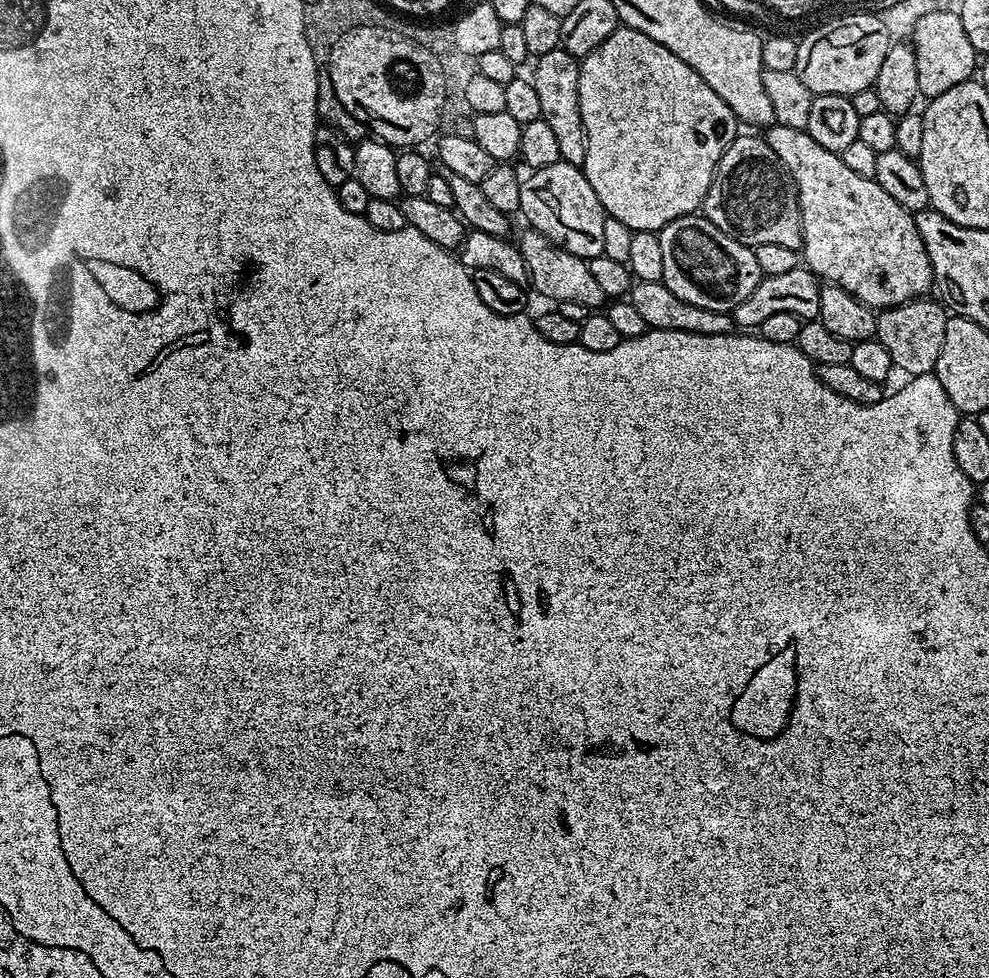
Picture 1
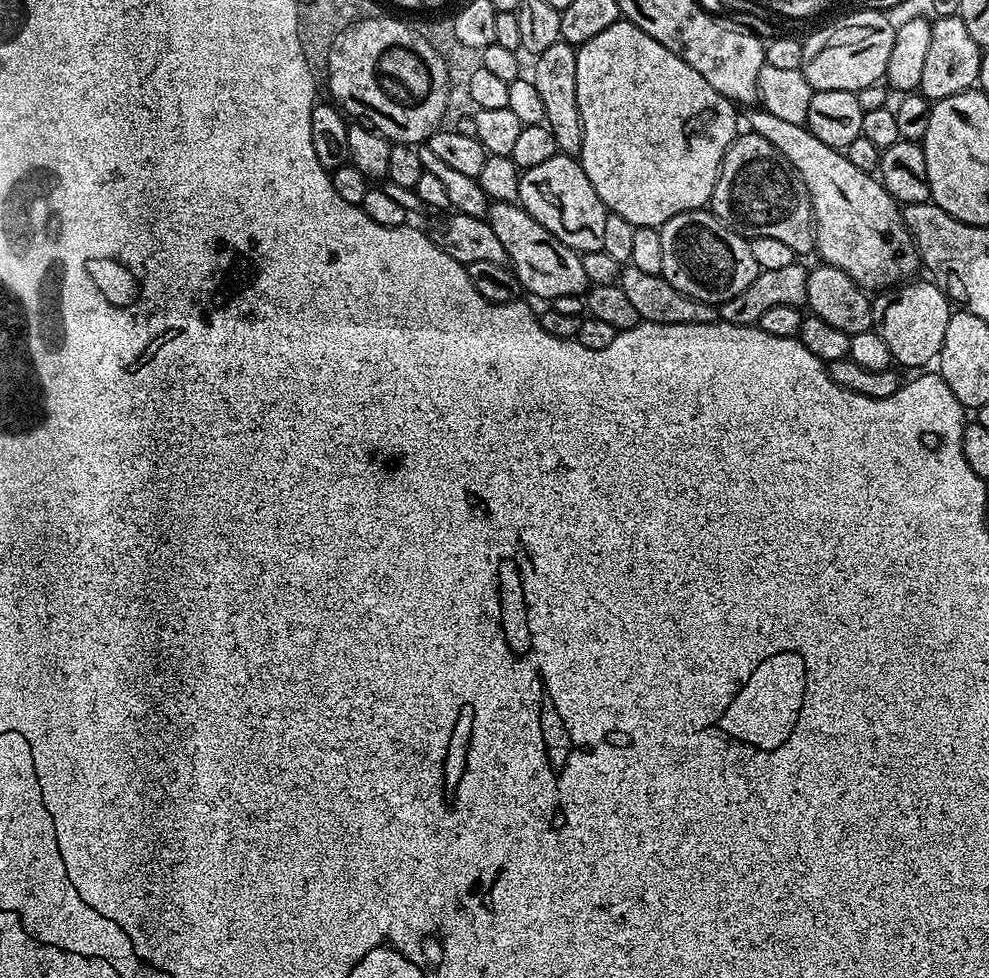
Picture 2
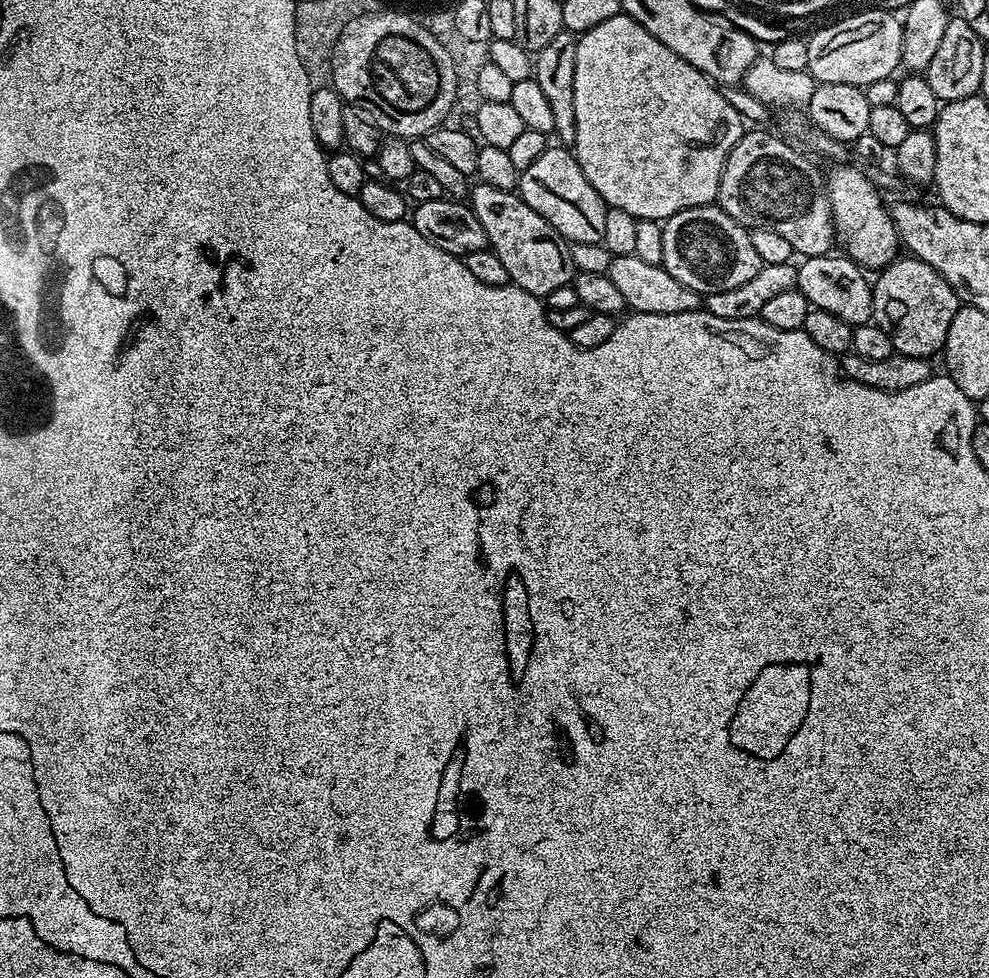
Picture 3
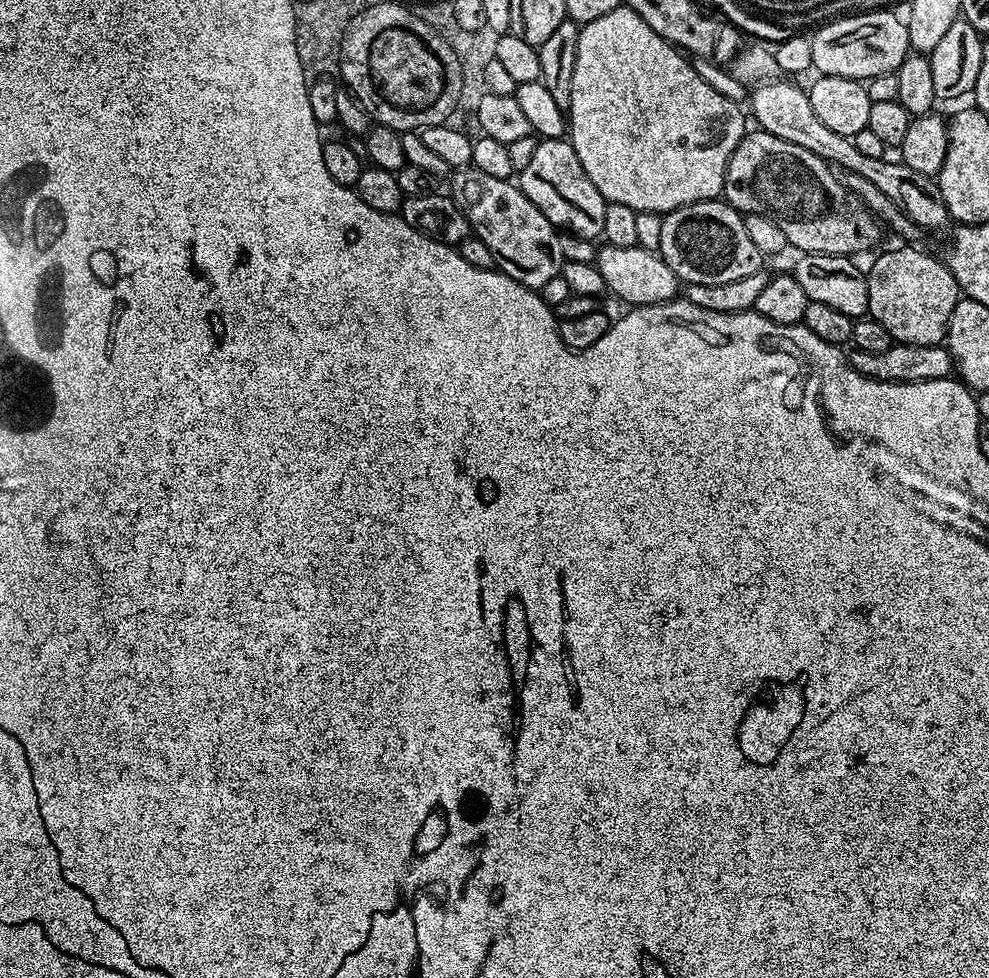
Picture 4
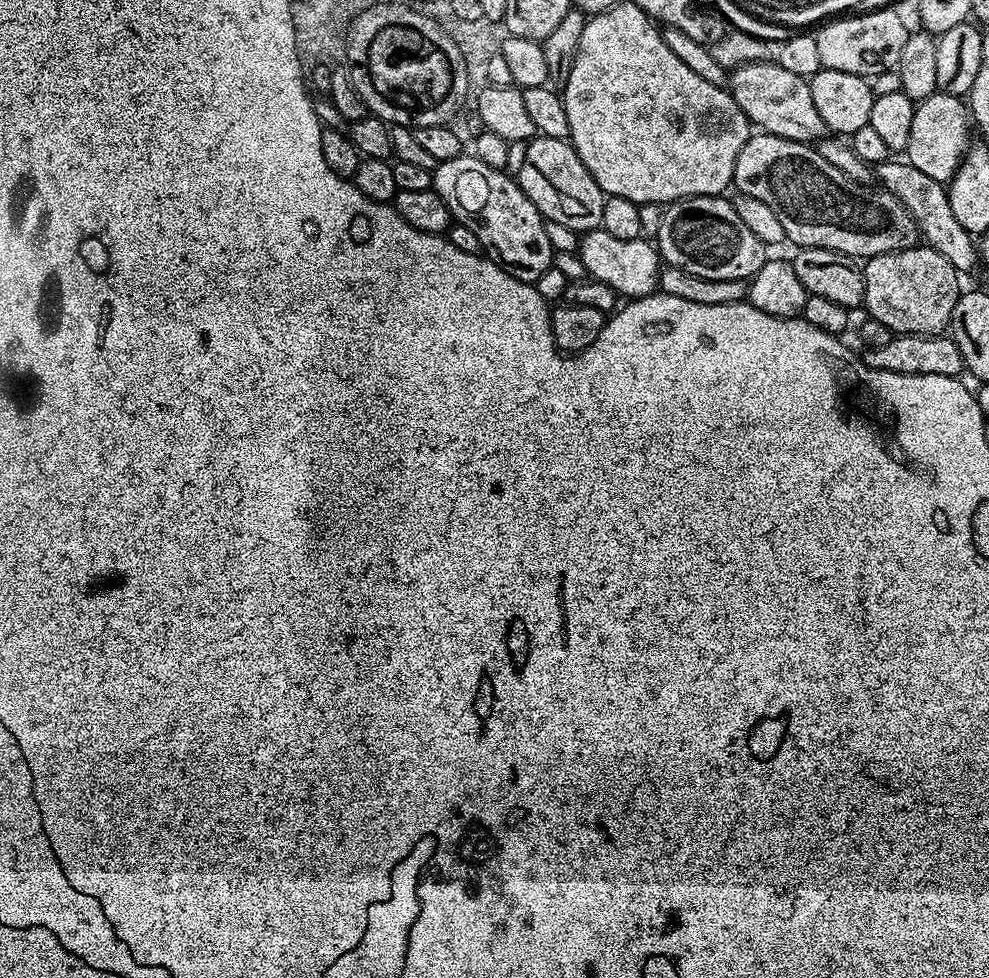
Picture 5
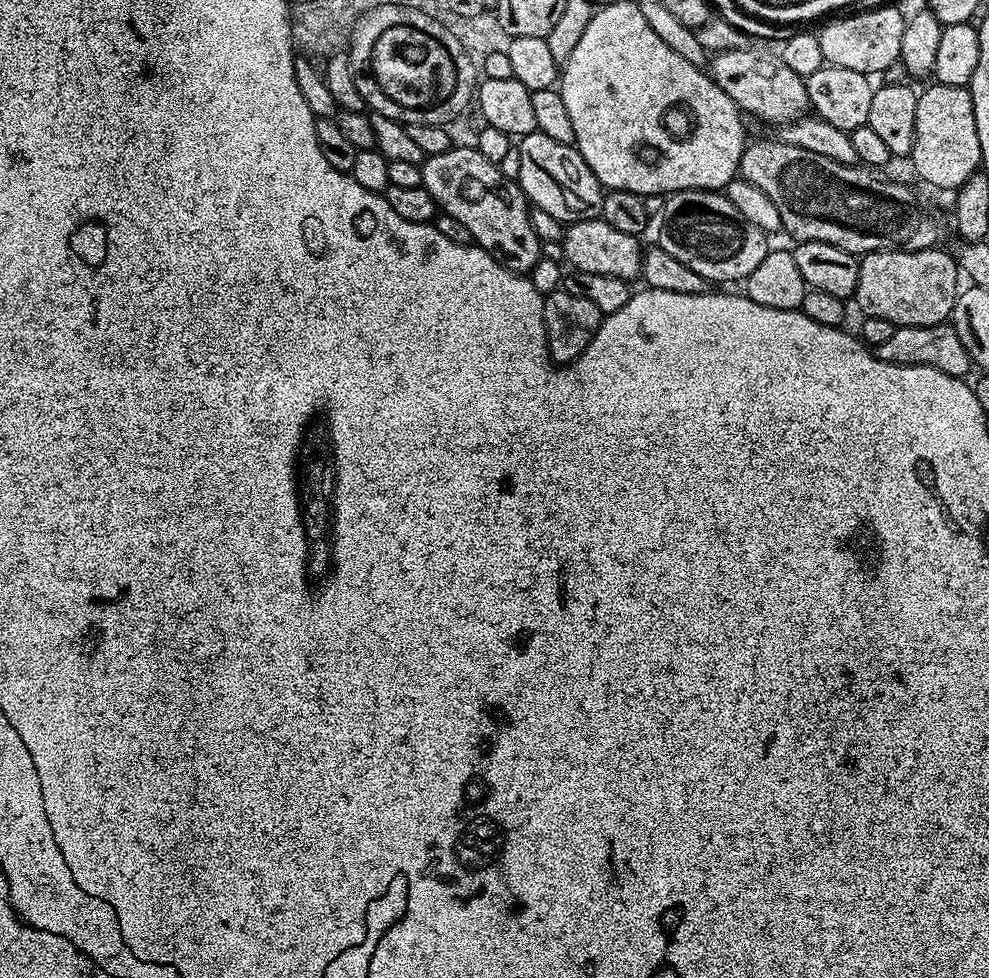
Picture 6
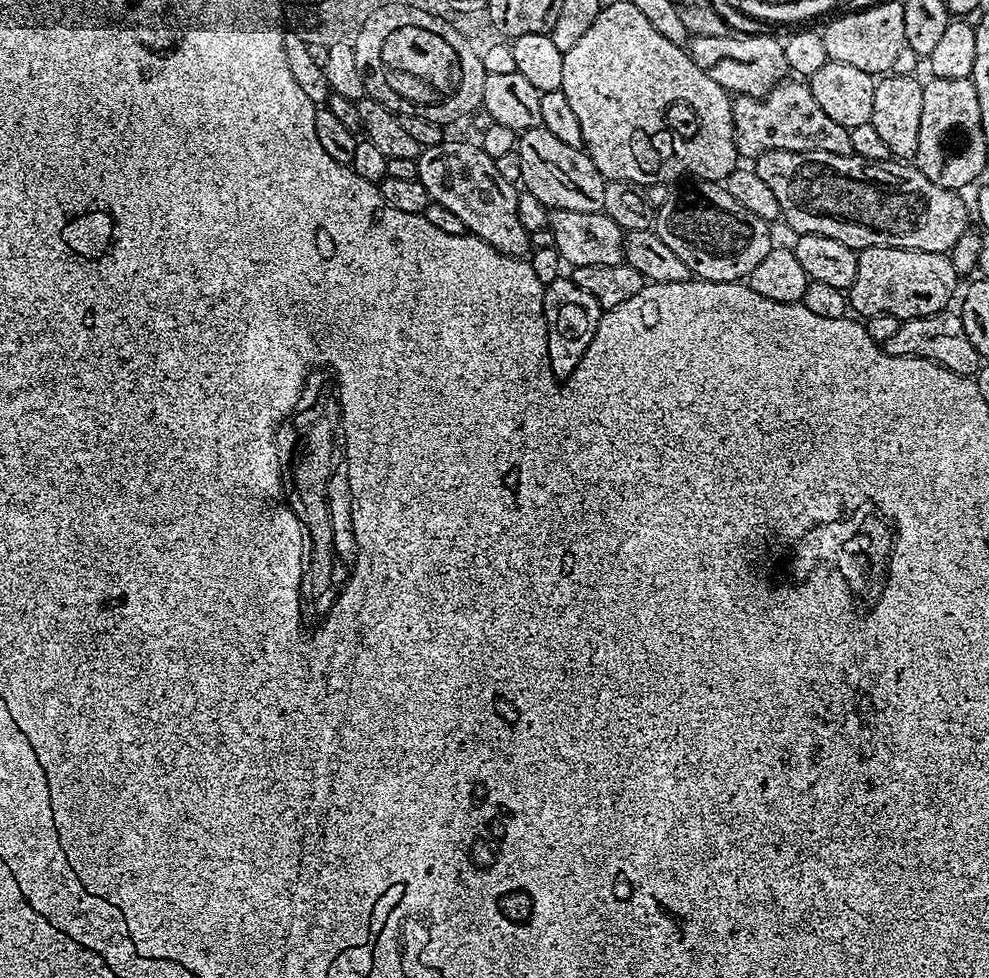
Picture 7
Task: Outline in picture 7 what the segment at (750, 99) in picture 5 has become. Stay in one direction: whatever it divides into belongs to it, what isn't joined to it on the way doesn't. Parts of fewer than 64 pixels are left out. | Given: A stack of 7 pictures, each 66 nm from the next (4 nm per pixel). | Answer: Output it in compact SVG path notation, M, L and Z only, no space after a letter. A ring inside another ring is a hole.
M767 34L726 36L692 36L690 55L692 61L718 86L736 96L758 96L763 98L776 84L789 75L784 45Z

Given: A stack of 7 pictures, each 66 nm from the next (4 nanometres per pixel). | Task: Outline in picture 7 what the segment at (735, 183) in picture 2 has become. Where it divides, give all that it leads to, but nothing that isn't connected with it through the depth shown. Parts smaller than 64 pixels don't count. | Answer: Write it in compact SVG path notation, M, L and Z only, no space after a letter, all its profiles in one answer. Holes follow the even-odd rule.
M770 150L755 157L754 160L758 178L762 178L762 182L766 182L766 186L770 186L771 192L778 198L783 223L788 223L793 228L793 233L822 234L826 238L834 238L834 242L842 242L842 246L850 246L857 250L862 248L913 248L919 252L951 253L952 247L958 242L958 238L962 238L962 234L969 231L970 228L970 224L968 224L970 208L969 205L968 208L964 205L964 200L960 197L963 195L957 194L951 188L934 186L934 182L930 182L930 178L926 178L926 174L919 172L911 163L896 162L893 165L893 168L884 168L888 166L874 160L863 160L855 154L843 156L833 152L791 152L790 150Z

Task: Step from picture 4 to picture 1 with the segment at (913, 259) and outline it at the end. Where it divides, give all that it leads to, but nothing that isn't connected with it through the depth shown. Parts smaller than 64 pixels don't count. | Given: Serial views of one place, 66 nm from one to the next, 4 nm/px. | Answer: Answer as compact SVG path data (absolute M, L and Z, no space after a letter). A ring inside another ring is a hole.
M921 298L910 304L899 304L885 308L876 318L876 335L874 339L886 346L890 354L893 369L900 368L905 377L926 376L936 371L938 354L942 354L942 338L946 338L946 322L949 313L943 303L935 304L932 298Z

